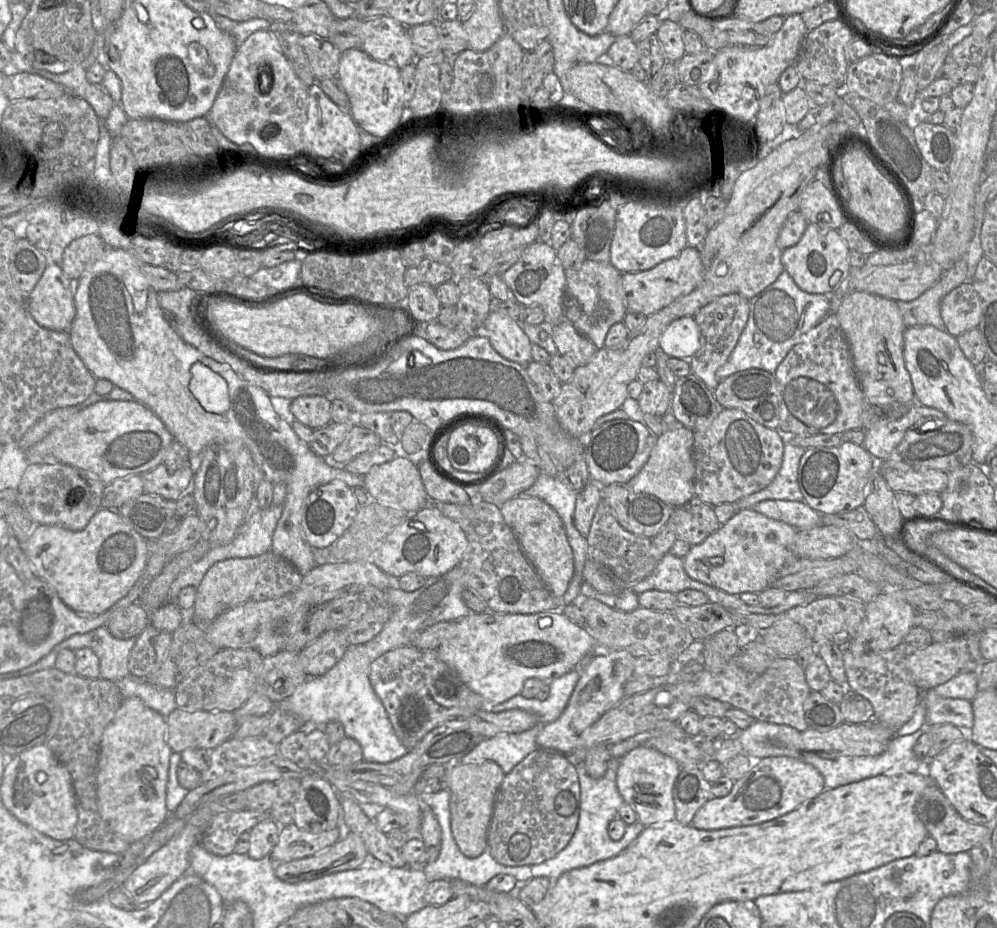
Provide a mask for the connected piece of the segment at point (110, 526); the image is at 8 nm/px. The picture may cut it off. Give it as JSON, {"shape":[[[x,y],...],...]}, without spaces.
{"shape":[[[100,508],[81,531],[58,525],[35,525],[29,539],[20,543],[38,578],[46,582],[60,599],[77,613],[102,614],[124,598],[144,572],[149,557],[149,542],[118,513]]]}

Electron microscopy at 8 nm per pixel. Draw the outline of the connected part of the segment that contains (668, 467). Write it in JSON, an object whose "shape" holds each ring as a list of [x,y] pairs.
{"shape":[[[680,427],[669,429],[660,435],[646,464],[626,485],[636,493],[654,495],[671,507],[678,507],[690,501],[695,497],[695,465],[692,457],[694,432]]]}

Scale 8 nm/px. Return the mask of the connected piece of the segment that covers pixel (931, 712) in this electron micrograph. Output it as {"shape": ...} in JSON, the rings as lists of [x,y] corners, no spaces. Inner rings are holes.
{"shape":[[[933,689],[921,692],[921,703],[926,708],[926,725],[952,724],[969,730],[974,723],[972,702],[965,699],[944,698]]]}

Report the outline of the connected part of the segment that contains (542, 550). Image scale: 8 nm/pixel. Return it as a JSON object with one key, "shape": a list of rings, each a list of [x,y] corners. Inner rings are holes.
{"shape":[[[515,496],[505,501],[500,510],[538,576],[553,595],[562,597],[574,574],[574,559],[558,513],[545,501],[533,496]]]}

